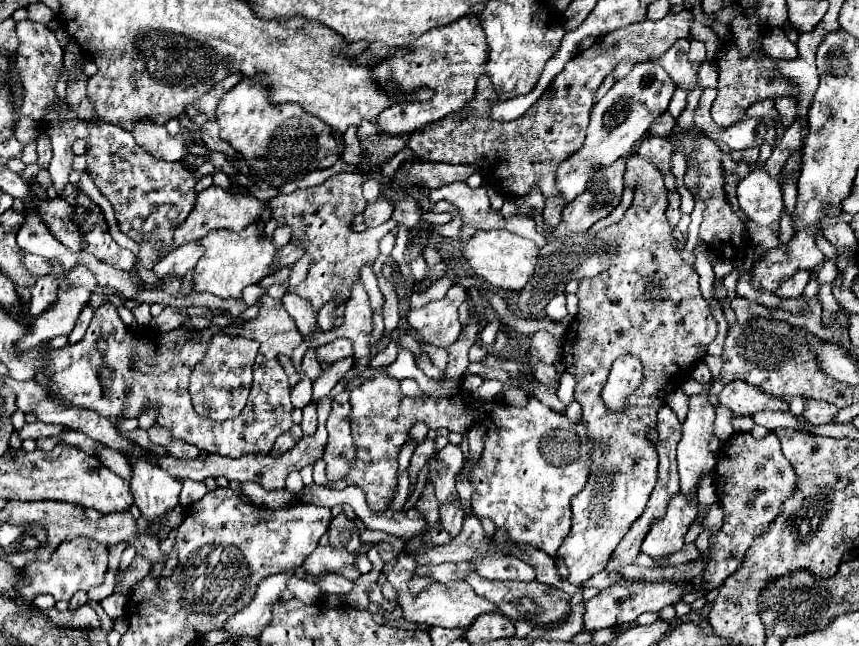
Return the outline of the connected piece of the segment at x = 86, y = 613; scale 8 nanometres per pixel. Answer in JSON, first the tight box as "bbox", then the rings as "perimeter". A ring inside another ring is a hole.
{"bbox":[43,605,100,630],"perimeter":[[[90,605],[82,606],[74,612],[70,610],[59,611],[56,607],[43,610],[56,625],[80,630],[95,629],[100,627],[100,620]]]}

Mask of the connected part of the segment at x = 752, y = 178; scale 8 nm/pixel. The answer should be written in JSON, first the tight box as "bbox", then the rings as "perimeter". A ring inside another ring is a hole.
{"bbox":[738,168,784,224],"perimeter":[[[754,168],[750,176],[738,184],[738,204],[756,224],[772,224],[784,208],[780,182],[770,178],[764,168]]]}

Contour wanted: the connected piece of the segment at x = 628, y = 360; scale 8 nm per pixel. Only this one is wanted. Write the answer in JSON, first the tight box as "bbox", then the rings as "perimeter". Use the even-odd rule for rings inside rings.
{"bbox":[602,354,642,410],"perimeter":[[[630,354],[618,358],[602,390],[606,406],[610,410],[622,410],[626,398],[632,394],[632,390],[640,386],[640,382],[642,382],[642,364]]]}

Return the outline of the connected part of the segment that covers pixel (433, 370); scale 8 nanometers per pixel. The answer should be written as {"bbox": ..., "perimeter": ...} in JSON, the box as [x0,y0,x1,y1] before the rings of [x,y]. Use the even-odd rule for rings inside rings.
{"bbox":[417,354,443,379],"perimeter":[[[422,354],[417,360],[418,367],[424,374],[433,379],[439,379],[443,372],[432,363],[427,354]]]}

